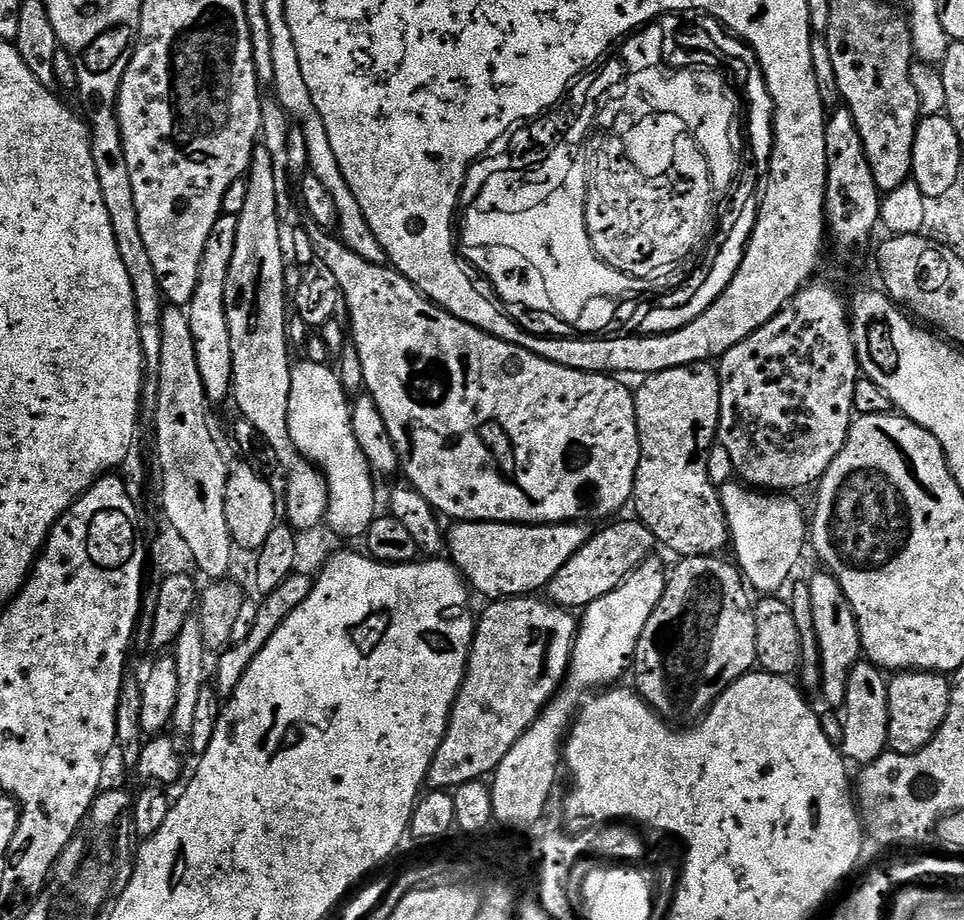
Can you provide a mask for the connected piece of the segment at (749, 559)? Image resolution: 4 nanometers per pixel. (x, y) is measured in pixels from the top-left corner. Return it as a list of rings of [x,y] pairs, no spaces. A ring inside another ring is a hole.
[[[743,483],[728,484],[719,489],[721,504],[727,516],[728,530],[730,533],[731,547],[736,547],[734,552],[735,563],[744,560],[739,568],[744,579],[756,576],[756,582],[751,587],[760,586],[757,593],[768,588],[772,594],[779,593],[776,584],[783,589],[780,583],[789,583],[792,576],[792,567],[800,560],[806,546],[806,514],[792,500],[787,500],[784,494],[765,494],[760,490],[753,490]]]

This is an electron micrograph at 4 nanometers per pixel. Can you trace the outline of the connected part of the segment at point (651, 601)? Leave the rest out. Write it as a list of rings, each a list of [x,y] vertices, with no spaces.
[[[650,558],[637,567],[623,584],[585,608],[567,668],[567,686],[569,684],[574,691],[580,692],[583,688],[600,690],[621,681],[618,680],[622,676],[620,670],[629,669],[635,661],[638,638],[661,601],[667,581],[667,573],[662,572],[659,562],[656,558]]]

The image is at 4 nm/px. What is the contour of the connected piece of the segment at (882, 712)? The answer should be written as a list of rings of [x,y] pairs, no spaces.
[[[859,660],[853,665],[847,678],[847,690],[842,707],[844,722],[840,749],[841,755],[847,761],[856,762],[856,765],[863,766],[884,754],[887,749],[887,724],[889,720],[887,696],[888,682],[877,665],[868,660]]]

